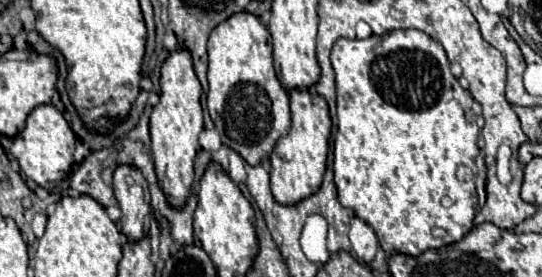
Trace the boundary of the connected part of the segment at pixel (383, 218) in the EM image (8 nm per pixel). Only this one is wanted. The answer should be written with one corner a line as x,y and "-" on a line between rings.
395,29
387,31
383,35
371,35
367,39
339,39
333,45
331,51
331,63
335,69
336,105
337,105
337,134
334,141
334,182
339,191
339,201
343,207
351,209
359,219
369,223
379,239
379,245
387,253
405,253
405,255
421,255
427,249
439,249
445,245
451,245
473,227
473,219
479,209
479,191
485,191
485,177
487,167
483,161
483,151
479,149
479,127
477,127
477,115
473,113
473,97
469,91
461,89
459,81
449,71
449,59
445,49
433,41
427,33
417,29

